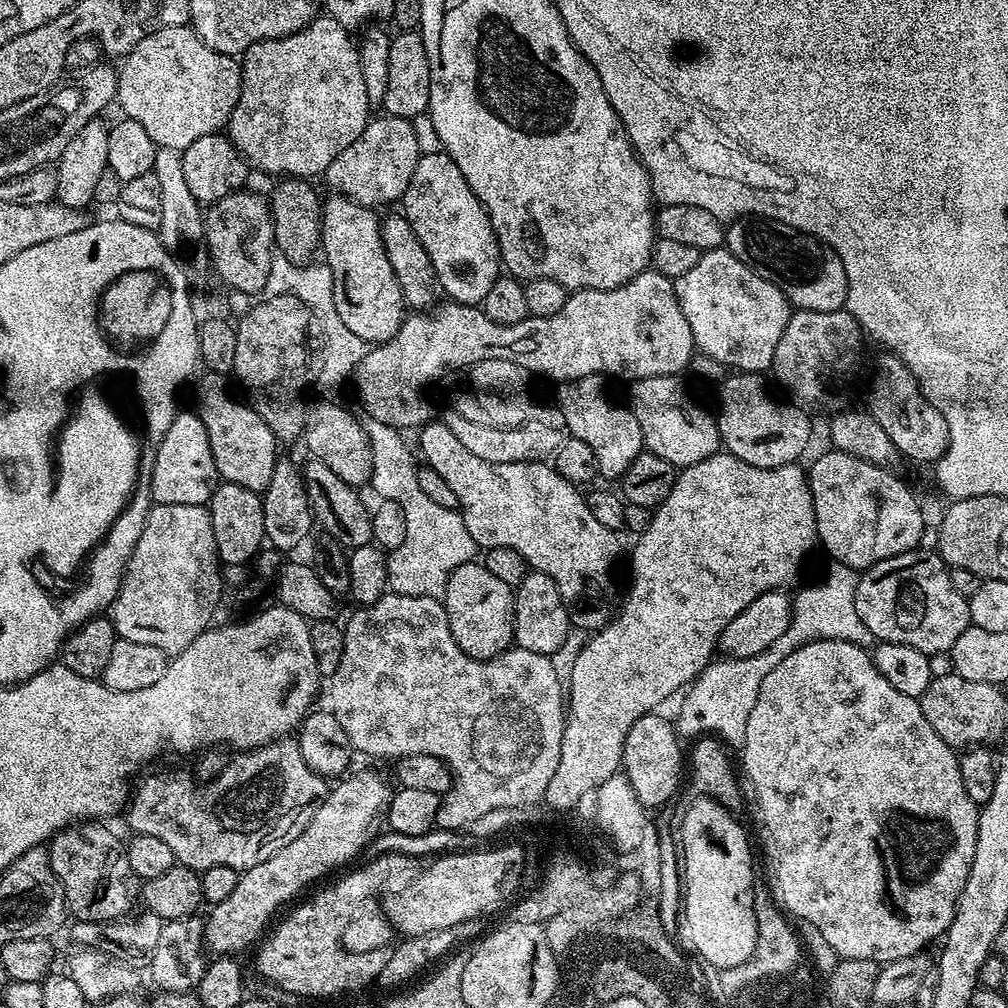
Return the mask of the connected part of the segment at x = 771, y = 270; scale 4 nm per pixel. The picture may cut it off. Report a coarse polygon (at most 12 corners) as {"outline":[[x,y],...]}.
{"outline":[[768,216],[727,225],[726,248],[793,309],[839,312],[846,266]]}

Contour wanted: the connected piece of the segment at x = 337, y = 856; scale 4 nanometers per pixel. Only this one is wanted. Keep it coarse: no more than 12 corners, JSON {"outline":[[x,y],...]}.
{"outline":[[345,775],[314,818],[241,875],[204,920],[236,952],[319,876],[375,838],[393,789]]}

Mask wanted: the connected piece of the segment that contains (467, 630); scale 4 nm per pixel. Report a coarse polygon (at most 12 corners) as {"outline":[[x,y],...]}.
{"outline":[[483,563],[446,582],[443,619],[475,660],[508,651],[514,589]]}

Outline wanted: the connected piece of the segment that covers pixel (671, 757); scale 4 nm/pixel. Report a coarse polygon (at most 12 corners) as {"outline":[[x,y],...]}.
{"outline":[[664,716],[638,718],[622,776],[648,810],[680,788],[686,756]]}

